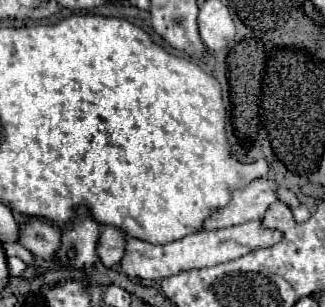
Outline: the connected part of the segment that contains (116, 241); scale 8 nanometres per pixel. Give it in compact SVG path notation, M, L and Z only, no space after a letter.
M104 225L100 233L100 243L98 243L100 261L106 267L114 267L124 257L124 249L126 249L126 233L118 227Z

